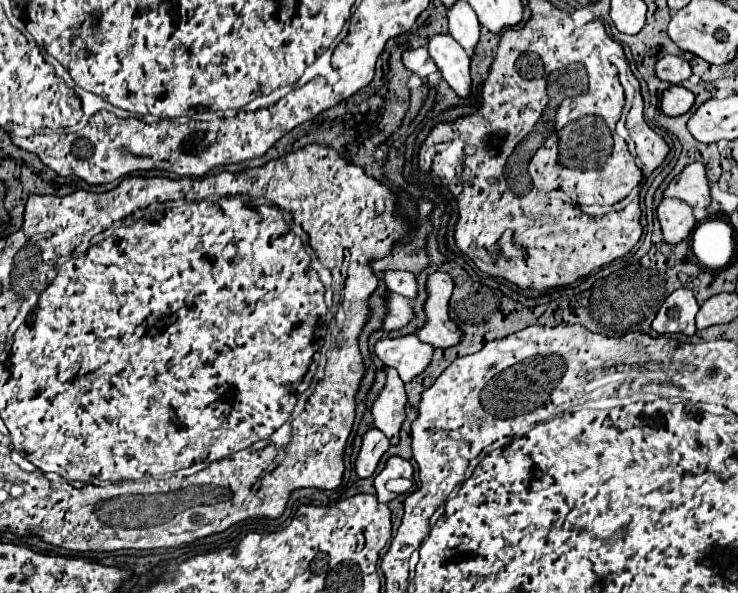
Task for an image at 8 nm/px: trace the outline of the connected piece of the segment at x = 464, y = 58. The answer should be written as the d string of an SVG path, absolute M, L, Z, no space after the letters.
M436 34L428 42L428 52L442 78L460 98L466 98L470 94L470 56L466 50L450 34Z

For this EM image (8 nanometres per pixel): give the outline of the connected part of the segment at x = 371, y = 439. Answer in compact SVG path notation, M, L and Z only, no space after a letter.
M370 428L362 436L362 446L360 446L360 452L356 458L356 474L360 478L372 476L372 472L376 470L376 466L380 462L380 456L386 452L388 446L390 446L388 438L380 430Z

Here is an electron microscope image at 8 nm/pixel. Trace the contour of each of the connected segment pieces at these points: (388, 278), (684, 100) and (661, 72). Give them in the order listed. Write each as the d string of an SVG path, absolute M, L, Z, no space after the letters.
M384 270L380 272L382 282L386 284L388 290L402 294L406 298L416 296L416 278L412 272L402 272L402 270Z
M670 86L668 90L662 92L660 108L668 116L680 116L688 112L692 104L694 104L694 94L684 86Z
M664 56L656 62L656 76L670 84L682 84L692 76L692 66L680 56Z

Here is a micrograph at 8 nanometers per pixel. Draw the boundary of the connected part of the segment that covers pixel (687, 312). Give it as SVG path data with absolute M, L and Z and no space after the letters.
M678 288L662 302L652 322L652 328L660 334L680 332L680 334L692 336L696 332L696 326L694 326L696 312L698 312L698 302L692 290Z

